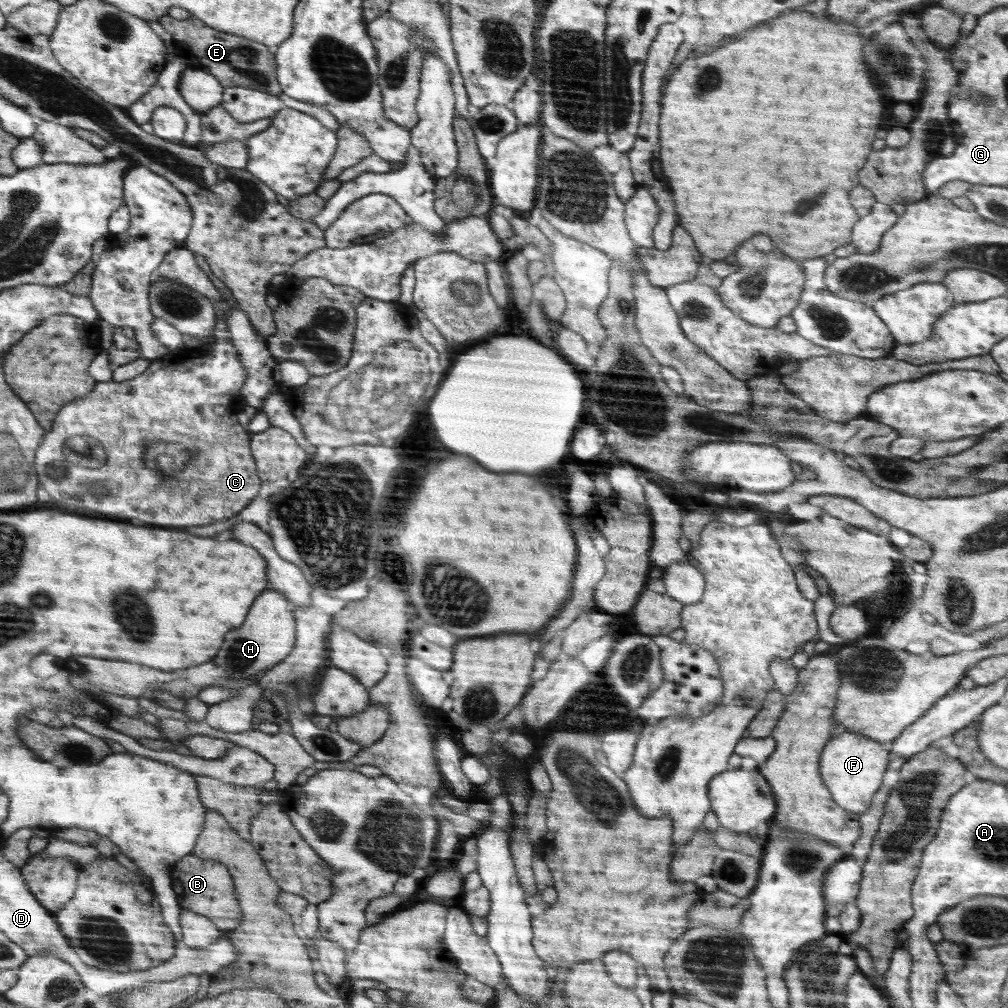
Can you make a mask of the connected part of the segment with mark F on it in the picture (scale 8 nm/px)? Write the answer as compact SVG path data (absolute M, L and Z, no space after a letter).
M839 731L825 744L818 770L832 800L844 810L859 815L870 808L874 794L882 785L889 760L890 751L884 749L882 743L858 733Z

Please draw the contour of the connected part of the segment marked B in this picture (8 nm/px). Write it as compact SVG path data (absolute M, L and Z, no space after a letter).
M192 854L178 860L172 868L173 888L178 904L184 908L207 916L223 933L232 931L243 922L241 902L238 902L233 877L226 865L217 860L204 860Z

